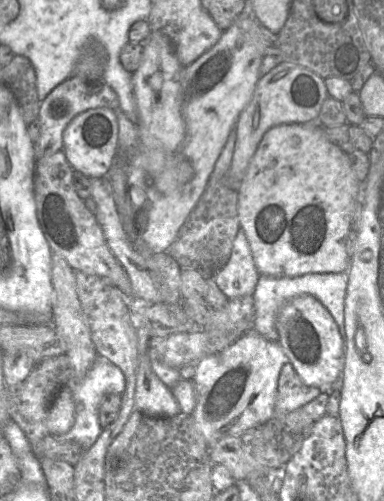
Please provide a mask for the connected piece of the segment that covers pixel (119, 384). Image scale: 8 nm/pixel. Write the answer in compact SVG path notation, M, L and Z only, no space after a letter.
M98 357L86 376L80 381L72 381L70 387L76 406L75 423L67 433L54 437L73 441L85 452L96 442L103 430L99 423L99 405L103 396L108 393L123 394L126 390L126 378L117 366Z

